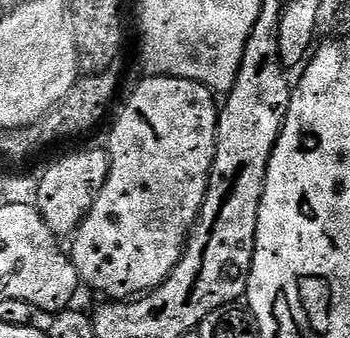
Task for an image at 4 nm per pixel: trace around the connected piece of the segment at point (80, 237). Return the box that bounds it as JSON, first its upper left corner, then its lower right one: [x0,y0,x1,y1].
[71,75,219,302]

